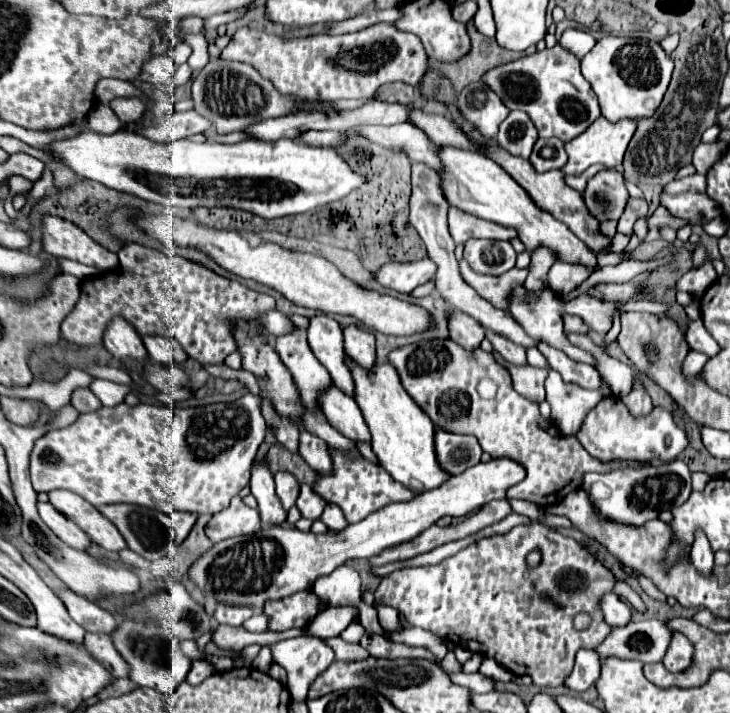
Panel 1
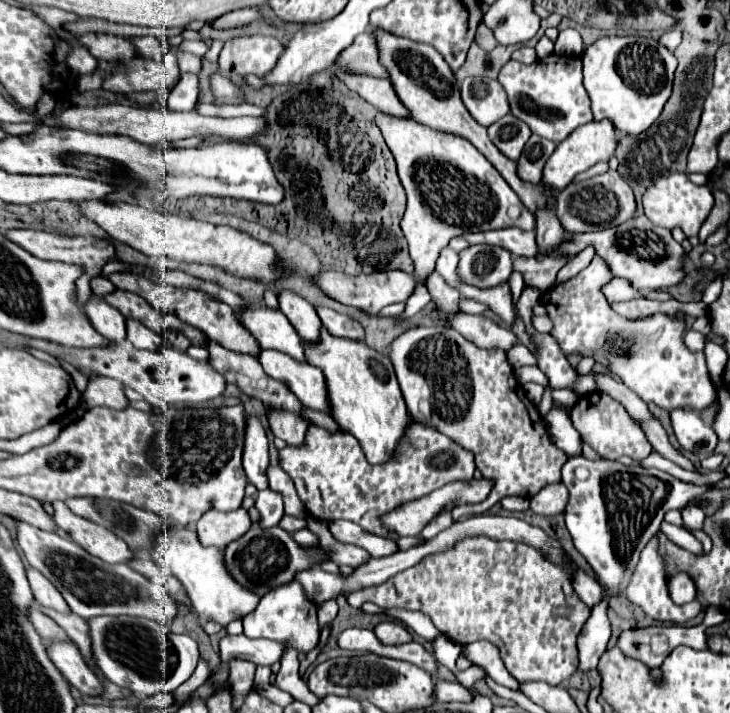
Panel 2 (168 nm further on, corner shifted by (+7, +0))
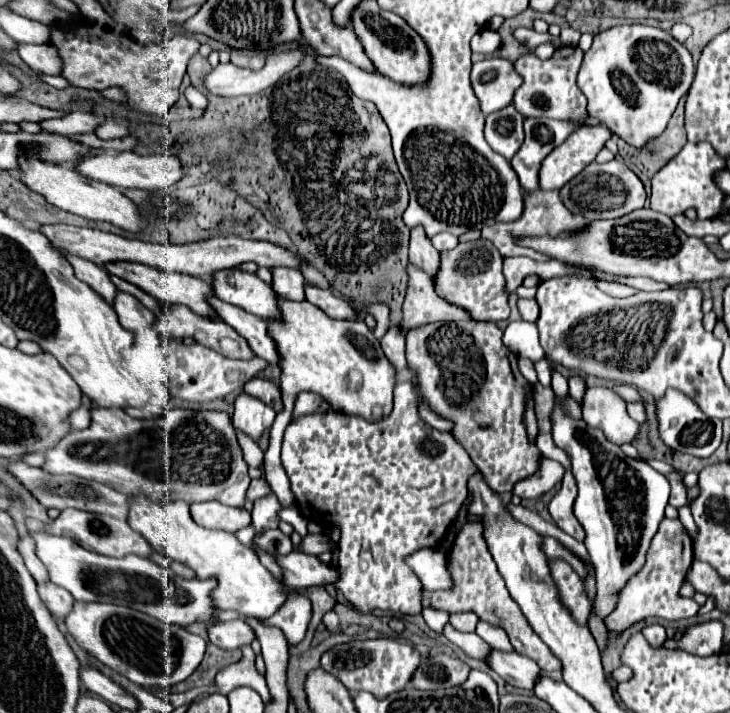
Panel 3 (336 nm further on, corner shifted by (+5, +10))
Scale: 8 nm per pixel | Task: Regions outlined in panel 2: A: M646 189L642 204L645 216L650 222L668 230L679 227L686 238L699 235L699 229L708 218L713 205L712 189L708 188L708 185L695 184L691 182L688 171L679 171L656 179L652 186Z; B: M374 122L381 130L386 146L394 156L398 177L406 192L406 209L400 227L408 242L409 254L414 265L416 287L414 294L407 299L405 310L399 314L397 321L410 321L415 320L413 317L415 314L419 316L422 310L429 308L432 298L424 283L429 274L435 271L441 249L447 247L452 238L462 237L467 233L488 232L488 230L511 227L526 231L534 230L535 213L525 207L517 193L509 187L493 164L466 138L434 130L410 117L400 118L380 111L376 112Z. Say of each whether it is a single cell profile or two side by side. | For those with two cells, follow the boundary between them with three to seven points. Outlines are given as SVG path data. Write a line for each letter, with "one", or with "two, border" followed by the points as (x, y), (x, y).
A: one
B: one

